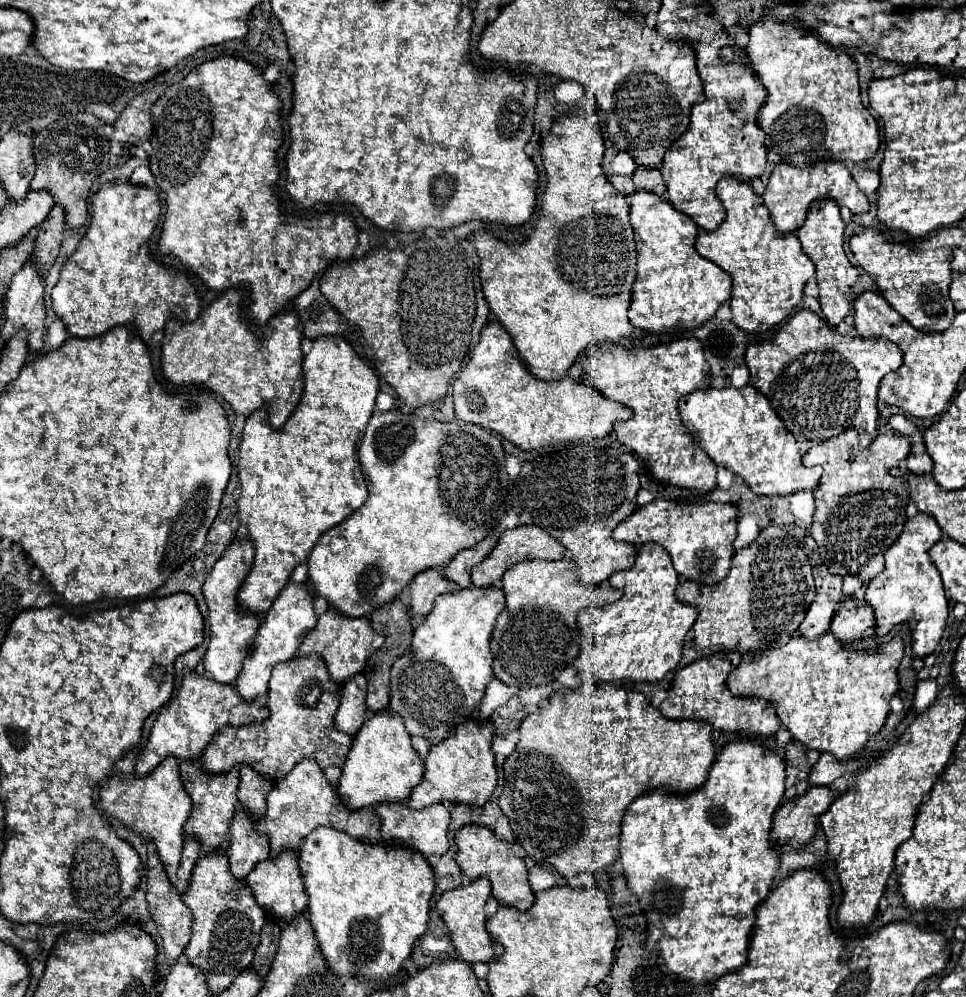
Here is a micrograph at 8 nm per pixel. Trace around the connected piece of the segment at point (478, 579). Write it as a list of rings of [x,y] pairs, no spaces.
[[[522,524],[522,526],[516,526],[512,530],[506,530],[502,532],[498,544],[494,546],[494,550],[490,552],[490,556],[486,556],[482,562],[478,562],[474,568],[472,568],[472,584],[482,588],[482,586],[498,586],[500,580],[502,580],[502,574],[518,564],[518,562],[524,562],[524,560],[534,560],[534,558],[542,558],[542,560],[560,560],[564,556],[564,546],[558,544],[546,530],[538,528],[538,526],[530,526],[530,524]]]

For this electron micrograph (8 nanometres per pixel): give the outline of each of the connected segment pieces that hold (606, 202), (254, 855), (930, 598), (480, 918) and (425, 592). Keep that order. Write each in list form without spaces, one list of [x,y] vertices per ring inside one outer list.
[[[574,106],[552,124],[542,140],[540,154],[548,184],[534,232],[520,244],[506,244],[486,228],[474,232],[484,298],[494,318],[512,336],[520,360],[540,380],[564,378],[576,356],[592,342],[618,342],[620,338],[636,336],[636,328],[628,320],[632,282],[636,278],[636,244],[628,222],[626,198],[606,180],[602,170],[604,152],[598,116],[582,106]]]
[[[238,808],[232,820],[232,840],[228,848],[230,870],[234,876],[244,878],[254,870],[254,866],[270,856],[268,838],[254,828],[254,820],[244,808]]]
[[[918,512],[904,524],[898,540],[886,550],[886,566],[872,580],[870,588],[866,590],[866,600],[874,608],[876,614],[876,630],[878,636],[886,636],[898,624],[912,625],[912,651],[914,656],[928,656],[942,638],[948,618],[948,600],[944,594],[944,586],[938,574],[938,568],[928,556],[928,550],[940,540],[940,526],[938,522],[924,512]]]
[[[486,876],[472,880],[466,886],[458,886],[454,890],[448,890],[442,894],[442,898],[438,900],[436,908],[442,916],[442,920],[446,922],[452,942],[456,946],[458,958],[462,958],[468,964],[476,964],[476,962],[494,962],[494,958],[500,958],[502,954],[502,946],[500,942],[496,942],[488,930],[486,930],[486,914],[484,914],[484,906],[486,900],[490,896],[490,882]]]
[[[432,568],[432,570],[424,570],[420,574],[414,576],[414,582],[410,582],[410,610],[412,610],[412,616],[426,616],[432,606],[434,606],[434,600],[440,596],[440,594],[446,594],[446,592],[454,592],[458,590],[458,586],[450,580],[446,580],[446,576],[438,570],[438,568]]]

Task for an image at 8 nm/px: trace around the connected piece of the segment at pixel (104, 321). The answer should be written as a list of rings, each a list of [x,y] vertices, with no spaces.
[[[104,182],[92,198],[92,220],[80,240],[76,252],[66,260],[60,272],[58,284],[52,288],[52,306],[58,318],[66,324],[68,332],[78,338],[98,336],[114,326],[132,324],[138,328],[142,340],[150,344],[154,332],[162,330],[172,316],[190,322],[198,316],[200,296],[188,274],[174,272],[150,254],[150,238],[158,226],[162,212],[160,196],[148,186],[136,186],[130,182]]]

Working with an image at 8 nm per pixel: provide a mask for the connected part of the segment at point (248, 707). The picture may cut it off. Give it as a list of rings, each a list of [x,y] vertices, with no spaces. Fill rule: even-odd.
[[[184,670],[182,686],[152,724],[148,744],[138,756],[134,772],[138,776],[150,774],[168,754],[174,754],[176,758],[194,758],[208,746],[214,734],[224,726],[252,724],[258,720],[266,720],[268,714],[270,712],[264,704],[260,704],[258,700],[246,702],[232,684],[220,684],[212,678],[198,674],[196,670]]]

